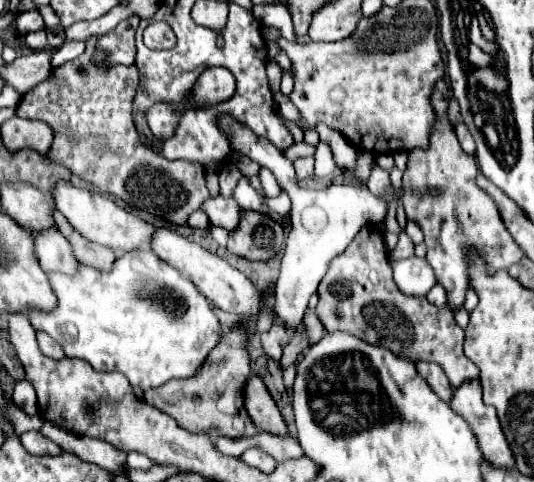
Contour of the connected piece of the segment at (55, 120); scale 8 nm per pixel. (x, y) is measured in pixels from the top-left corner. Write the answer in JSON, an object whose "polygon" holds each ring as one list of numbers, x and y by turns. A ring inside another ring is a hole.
{"polygon":[[98,35,90,37,80,57,56,67,44,83,28,91,16,107,16,115,22,119,40,119,54,129,54,143,48,153,52,161,68,167,74,175,122,199,130,207,182,225,210,197,204,167,186,159,168,161,140,141,132,123,132,103,140,81,138,67,98,67,92,61,98,39],[80,67,86,69,84,75,80,75]]}

